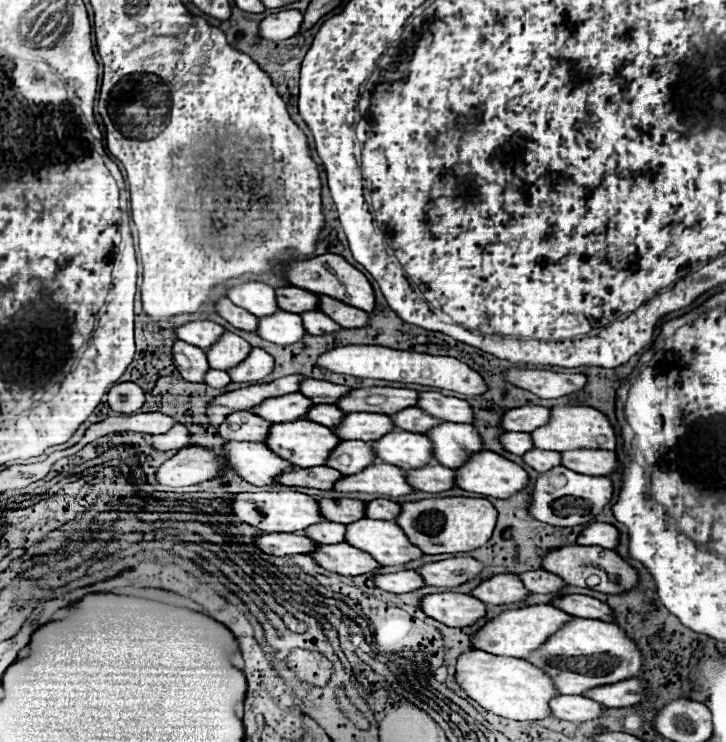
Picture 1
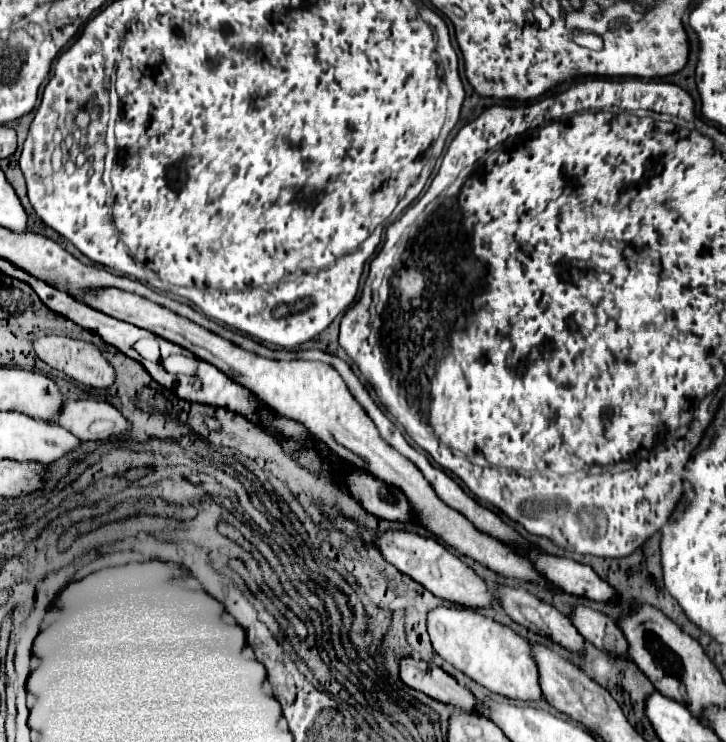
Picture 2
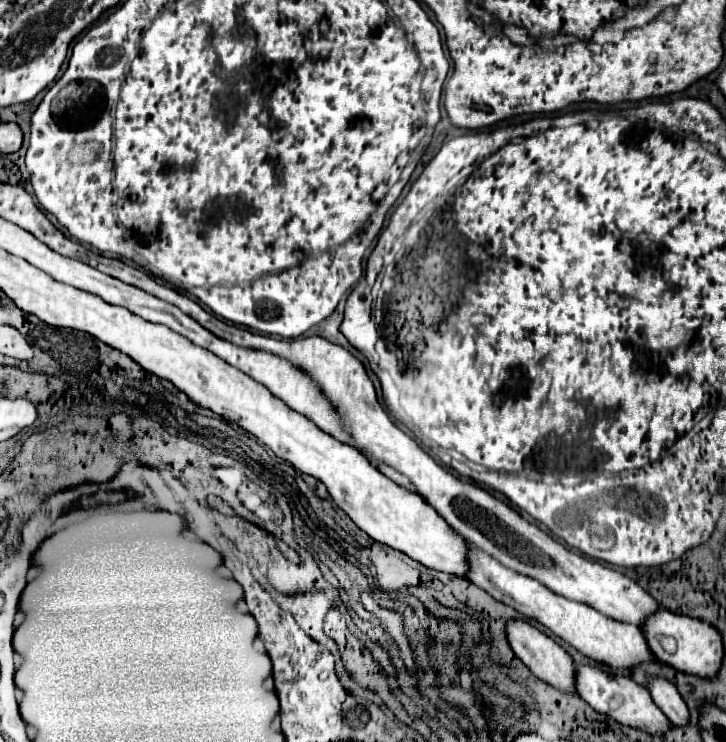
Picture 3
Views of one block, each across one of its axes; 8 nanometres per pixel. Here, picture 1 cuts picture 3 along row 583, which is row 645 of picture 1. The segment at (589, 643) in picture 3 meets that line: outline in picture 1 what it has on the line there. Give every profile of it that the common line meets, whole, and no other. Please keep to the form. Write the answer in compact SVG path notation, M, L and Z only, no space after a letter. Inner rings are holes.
M536 604L536 606L526 606L526 608L516 608L516 610L504 610L498 616L490 618L474 636L472 636L472 646L496 656L512 656L512 658L526 658L532 654L542 642L550 638L564 622L568 622L572 616L550 606L550 604Z

